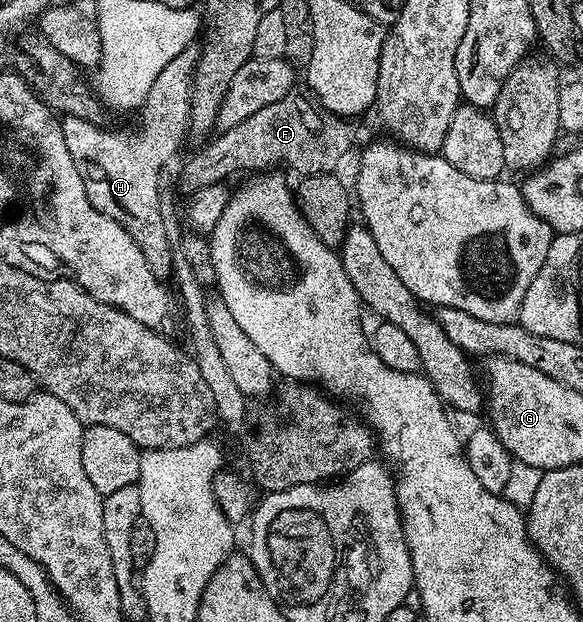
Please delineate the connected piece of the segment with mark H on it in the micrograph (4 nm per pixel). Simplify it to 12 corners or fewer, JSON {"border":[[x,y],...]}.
{"border":[[200,48],[154,78],[133,128],[65,116],[86,194],[172,272],[160,167],[189,135]]}

